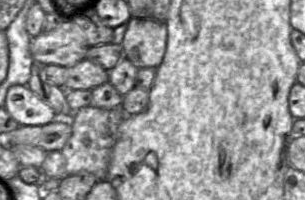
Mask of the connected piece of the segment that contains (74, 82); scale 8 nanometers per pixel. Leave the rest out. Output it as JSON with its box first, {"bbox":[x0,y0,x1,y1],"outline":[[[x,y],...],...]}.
{"bbox":[64,59,109,90],"outline":[[[84,59],[76,65],[67,68],[67,80],[64,89],[68,90],[93,90],[109,82],[109,71],[99,64]]]}

